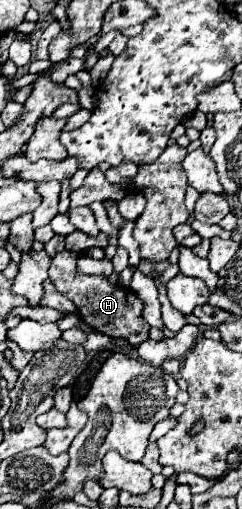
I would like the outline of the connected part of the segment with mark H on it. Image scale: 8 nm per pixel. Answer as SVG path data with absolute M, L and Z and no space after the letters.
M62 251L54 255L48 275L50 275L52 285L62 295L68 295L68 299L76 303L80 315L84 315L84 321L92 329L104 335L110 335L114 339L126 339L132 345L140 345L142 341L148 339L150 325L142 319L142 301L130 289L122 285L110 285L108 279L102 275L78 275L76 273L76 253Z

